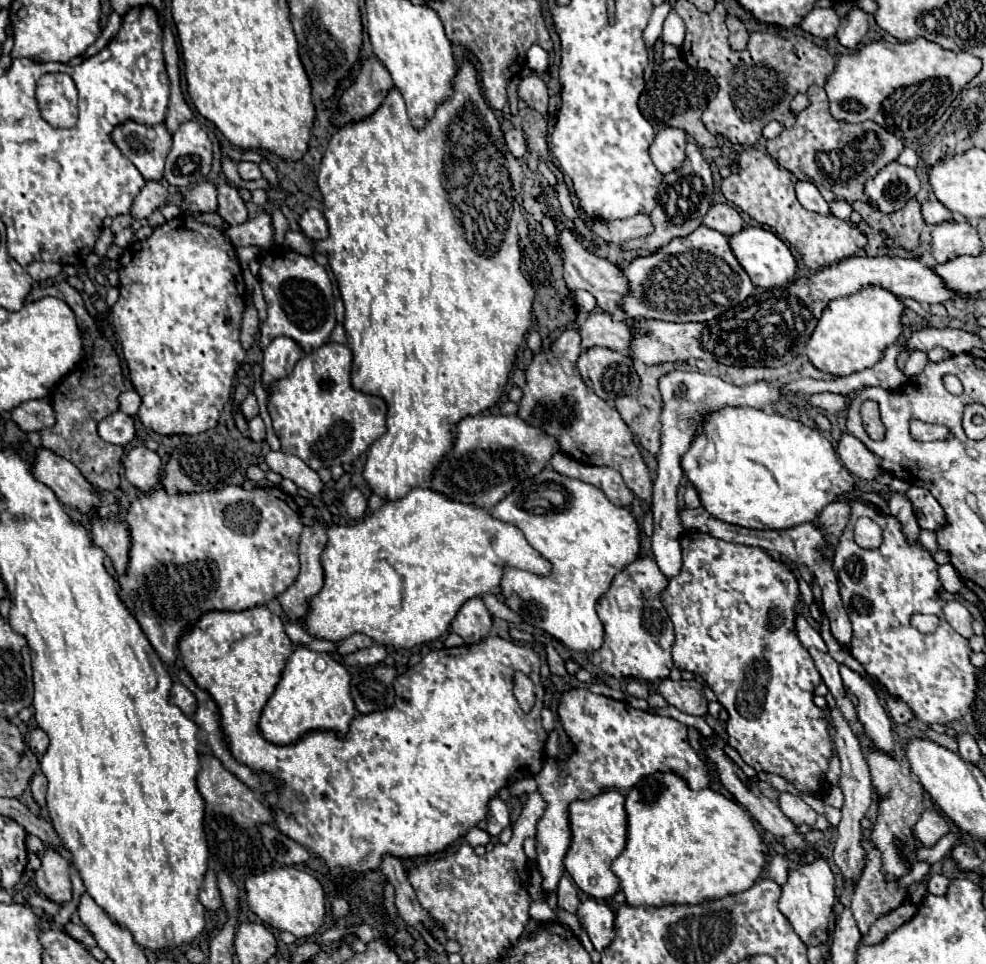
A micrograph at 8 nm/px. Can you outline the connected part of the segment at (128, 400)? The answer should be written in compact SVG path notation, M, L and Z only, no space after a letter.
M124 391L120 395L120 409L128 415L136 415L140 409L140 403L142 403L142 397L136 391Z

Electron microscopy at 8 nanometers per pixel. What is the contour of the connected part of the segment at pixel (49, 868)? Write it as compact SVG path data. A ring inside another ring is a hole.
M48 847L42 855L42 867L36 871L34 883L40 895L48 897L54 903L66 903L72 897L70 885L70 867L58 849Z

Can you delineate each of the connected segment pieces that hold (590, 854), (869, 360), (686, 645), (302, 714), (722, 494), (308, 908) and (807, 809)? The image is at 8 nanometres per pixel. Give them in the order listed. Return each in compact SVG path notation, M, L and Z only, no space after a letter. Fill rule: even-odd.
M604 791L588 801L572 801L568 809L572 843L564 857L564 867L574 883L590 897L608 899L618 891L618 877L610 871L610 863L622 853L626 841L624 797L618 791Z
M866 287L852 297L830 301L806 343L808 359L818 371L830 373L834 377L850 375L876 365L876 361L882 357L882 351L896 343L902 333L902 309L904 305L900 299L880 287Z
M688 531L682 535L682 569L668 581L660 599L676 631L676 643L672 647L674 665L680 671L690 669L698 673L728 711L728 745L736 749L742 761L754 771L780 775L802 795L820 797L824 791L822 787L826 787L824 773L832 757L832 739L822 709L812 701L814 689L822 683L822 677L810 653L796 641L792 629L794 609L800 599L794 573L760 547L736 545L708 533Z
M296 647L286 661L274 695L262 711L260 731L268 741L288 745L312 729L334 729L338 733L346 733L354 715L356 707L350 697L350 673L346 667L328 653Z
M722 407L718 411L708 413L702 419L702 423L700 423L700 433L696 435L690 451L682 457L682 471L684 471L686 479L690 481L690 485L698 491L698 497L702 501L702 507L710 515L714 515L720 521L726 521L726 523L732 523L732 525L740 525L740 527L750 527L750 529L788 529L788 527L794 527L794 525L800 525L800 523L814 521L816 515L820 513L820 509L824 509L828 503L832 503L838 493L842 493L842 491L854 491L856 489L854 477L840 463L840 459L838 459L832 443L826 437L822 437L818 429L806 427L800 421L790 419L790 417L782 417L778 413L766 413L766 411L752 409L752 407Z
M278 867L250 877L244 885L248 895L248 907L264 921L264 925L278 931L288 931L298 939L310 937L322 927L326 915L324 891L312 875L294 867Z
M780 793L782 795L782 813L790 817L790 821L794 821L796 825L808 825L812 827L818 813L806 803L804 797L800 795L794 795L794 793Z

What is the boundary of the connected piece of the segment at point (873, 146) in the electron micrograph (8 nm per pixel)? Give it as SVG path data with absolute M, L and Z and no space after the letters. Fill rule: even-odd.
M812 85L806 95L810 99L810 105L796 115L796 121L790 129L784 129L776 139L766 141L768 153L778 161L780 167L794 173L796 179L814 183L826 201L836 199L844 199L848 203L854 203L858 199L868 201L862 191L866 177L872 177L872 173L878 173L884 165L896 161L896 157L904 149L904 143L886 129L882 129L880 125L876 125L874 121L848 123L834 119L828 109L824 87ZM832 157L838 157L840 161L838 169Z

